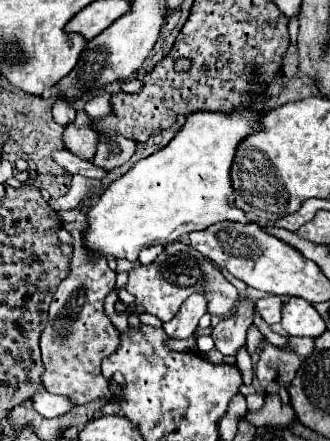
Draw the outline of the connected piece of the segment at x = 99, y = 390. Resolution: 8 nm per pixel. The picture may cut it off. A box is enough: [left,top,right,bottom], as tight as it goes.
[40,221,120,405]

